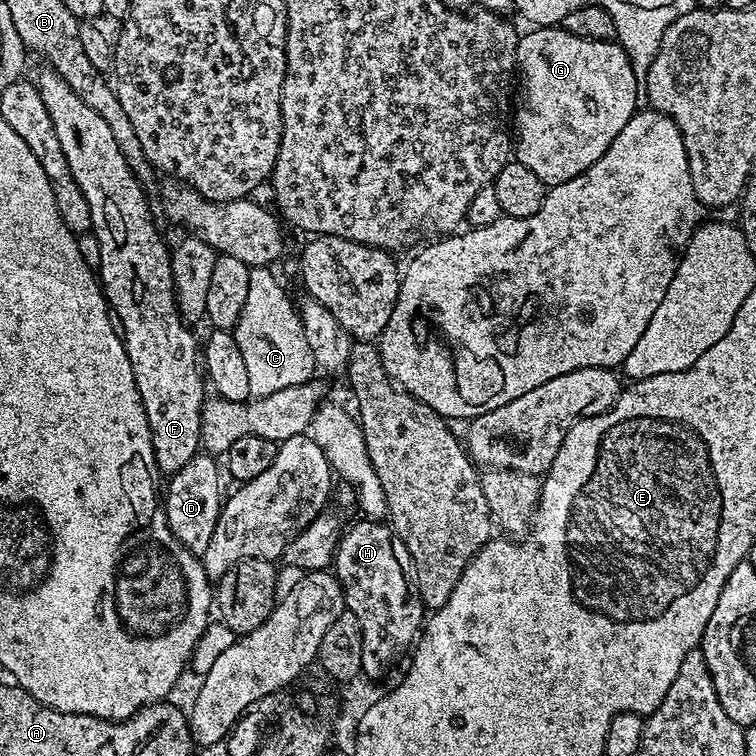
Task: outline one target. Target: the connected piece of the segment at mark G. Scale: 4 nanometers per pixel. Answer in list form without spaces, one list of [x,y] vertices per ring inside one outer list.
[[[536,26],[519,37],[516,41],[516,72],[518,83],[514,88],[514,160],[532,170],[534,174],[545,184],[551,186],[561,184],[570,178],[580,176],[590,165],[598,162],[602,154],[614,142],[614,138],[630,122],[630,118],[638,111],[636,104],[636,88],[638,92],[638,73],[632,69],[632,60],[626,54],[626,50],[611,40],[591,40],[590,38],[578,38],[559,26]]]

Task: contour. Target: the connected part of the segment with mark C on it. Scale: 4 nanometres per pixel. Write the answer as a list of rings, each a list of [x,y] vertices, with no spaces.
[[[271,267],[248,269],[250,286],[234,329],[243,361],[246,362],[249,390],[253,397],[274,394],[274,390],[284,390],[286,386],[304,384],[317,371],[310,346],[306,343],[306,330],[302,330],[297,305],[294,300],[292,304],[287,290],[276,281],[272,271]]]

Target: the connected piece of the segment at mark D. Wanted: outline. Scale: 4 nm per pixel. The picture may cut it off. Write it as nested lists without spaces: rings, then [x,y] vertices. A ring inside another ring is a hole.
[[[209,453],[195,454],[187,464],[169,477],[168,492],[162,502],[164,516],[171,532],[178,538],[180,544],[186,546],[198,558],[203,557],[210,544],[210,536],[217,524],[222,503],[220,474],[215,460],[217,459]]]

